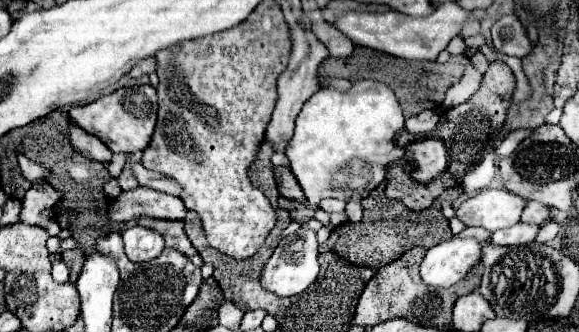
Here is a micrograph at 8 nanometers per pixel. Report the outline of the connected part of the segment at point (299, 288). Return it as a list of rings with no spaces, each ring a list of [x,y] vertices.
[[[303,225],[297,233],[291,233],[279,241],[261,273],[261,285],[267,291],[275,293],[277,297],[297,297],[305,293],[317,281],[317,277],[319,277],[319,243],[315,231]]]

